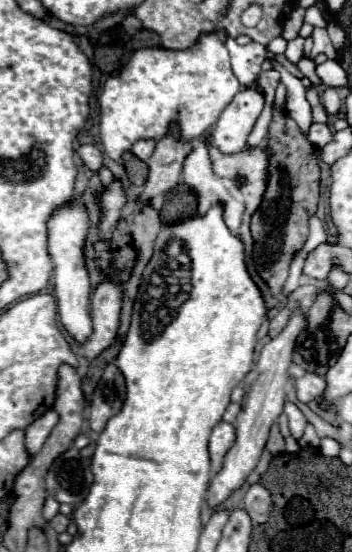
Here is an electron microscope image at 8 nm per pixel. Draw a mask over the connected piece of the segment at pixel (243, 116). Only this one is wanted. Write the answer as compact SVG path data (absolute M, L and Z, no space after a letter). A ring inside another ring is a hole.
M243 87L233 101L225 107L213 129L213 143L223 153L241 151L247 145L247 137L261 115L265 95L259 89Z

